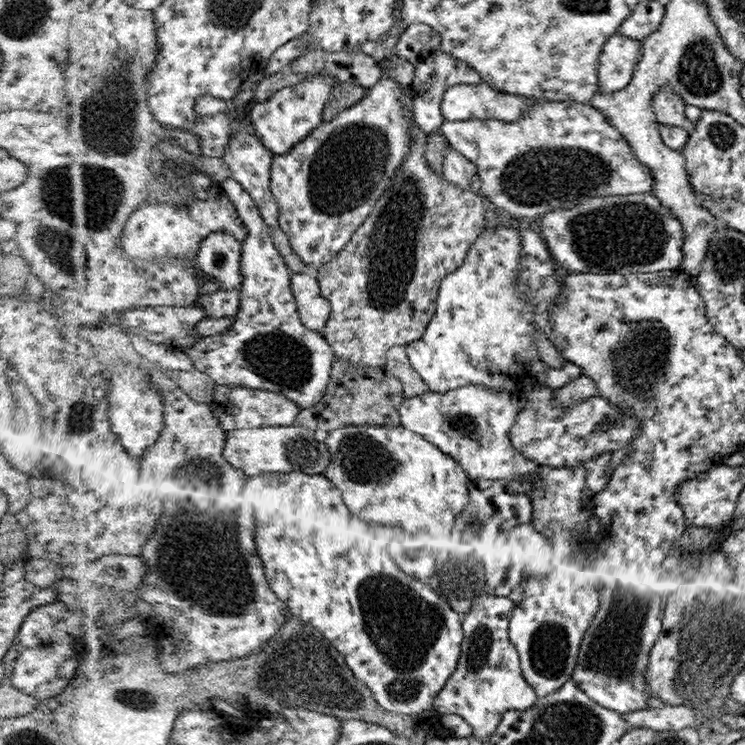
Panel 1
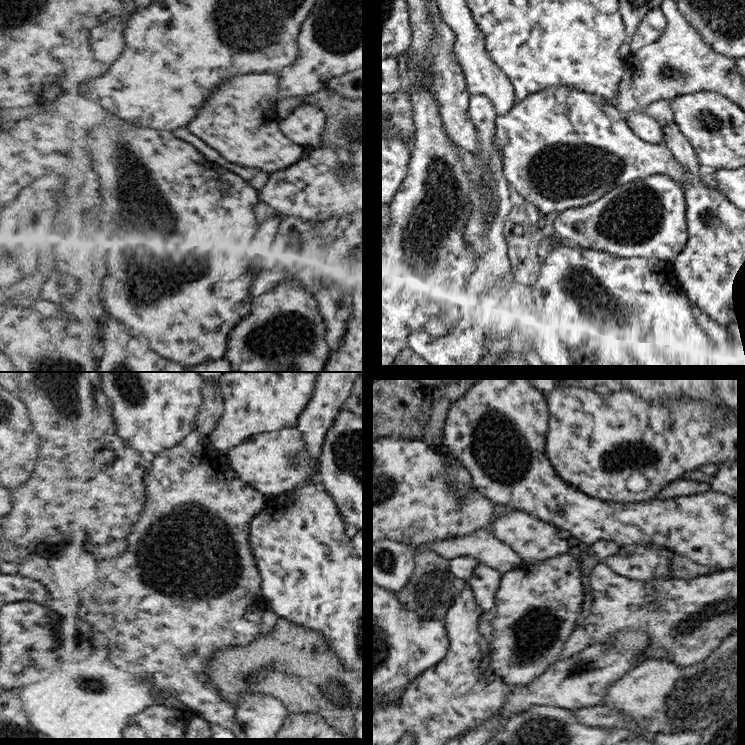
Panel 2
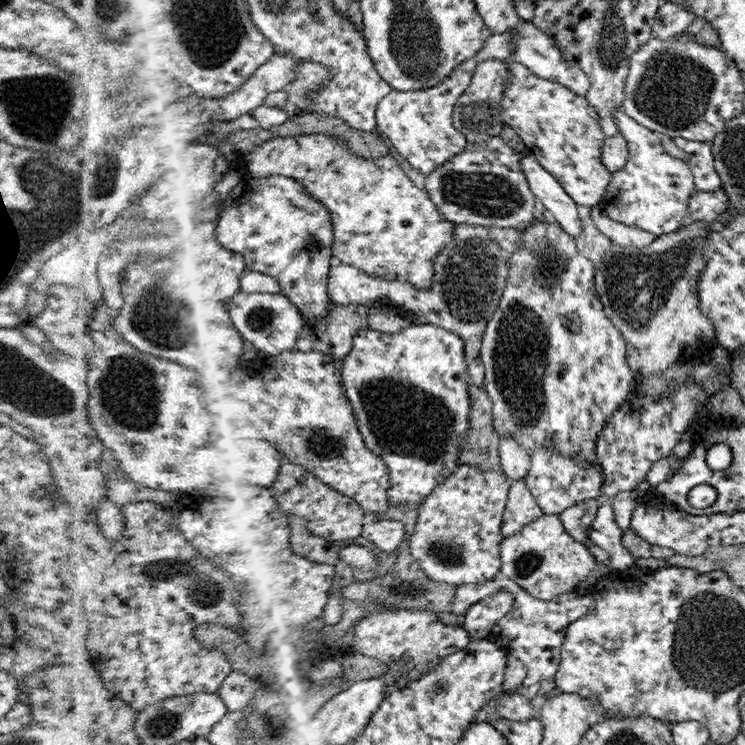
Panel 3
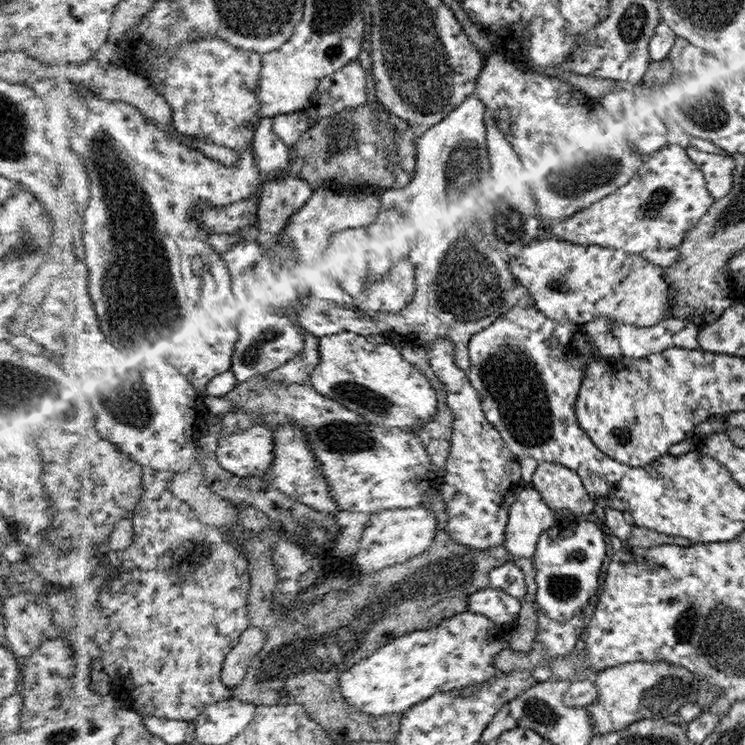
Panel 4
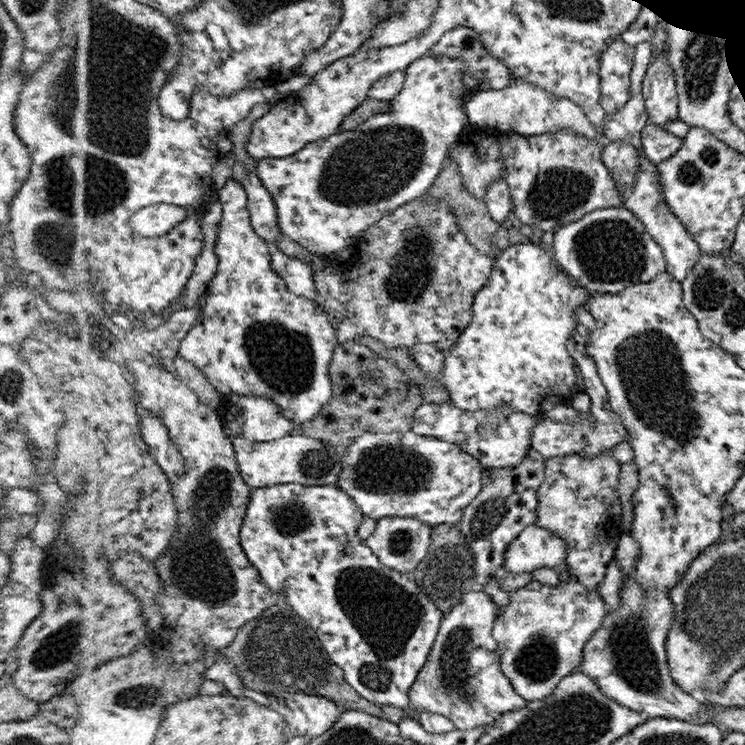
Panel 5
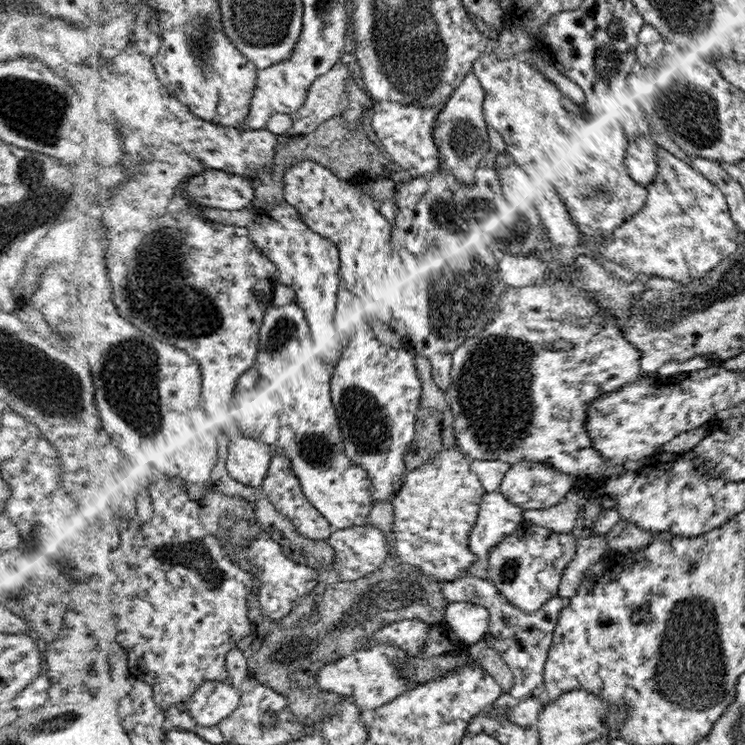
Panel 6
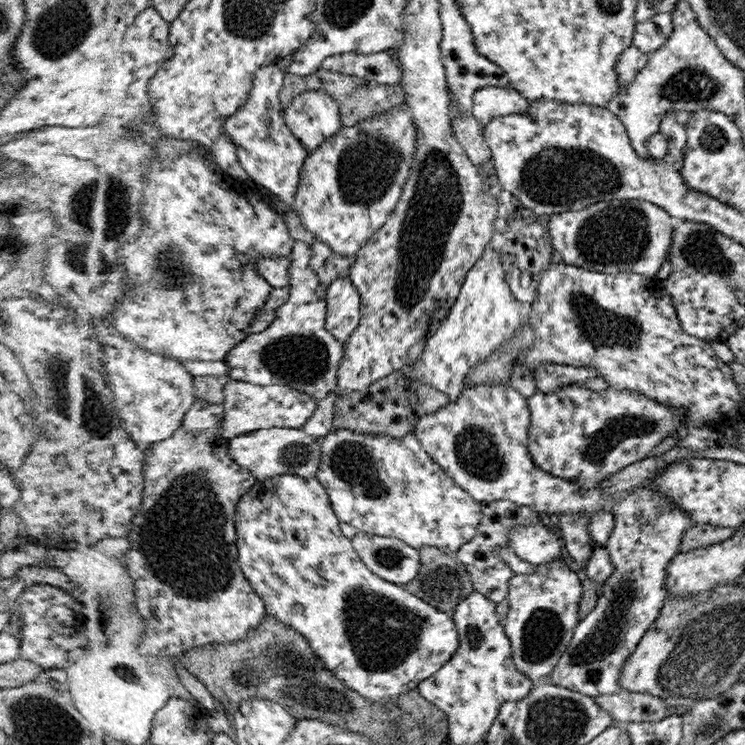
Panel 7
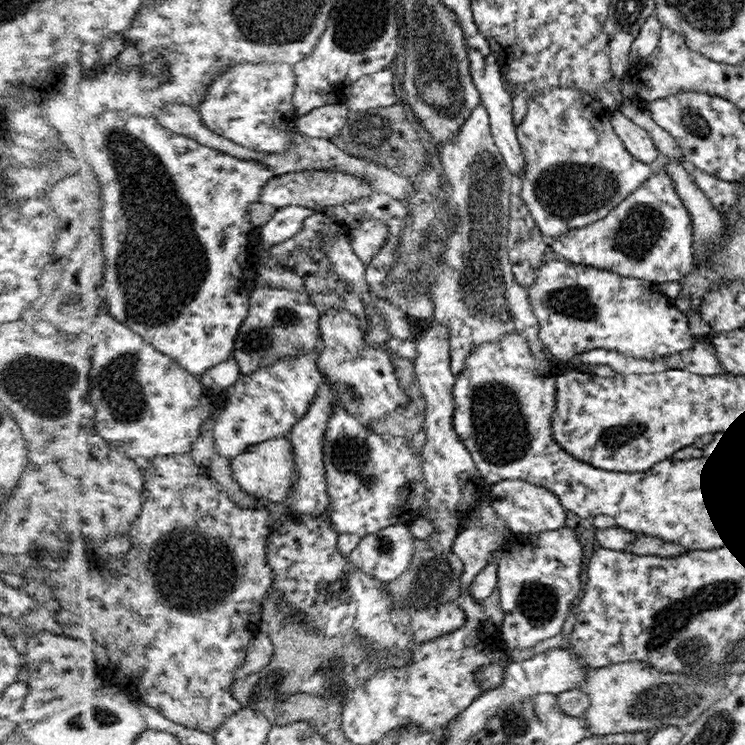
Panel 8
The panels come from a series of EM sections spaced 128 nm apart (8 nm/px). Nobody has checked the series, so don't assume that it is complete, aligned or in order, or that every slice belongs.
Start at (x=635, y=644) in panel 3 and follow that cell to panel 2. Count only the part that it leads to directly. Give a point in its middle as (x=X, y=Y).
(x=688, y=616)

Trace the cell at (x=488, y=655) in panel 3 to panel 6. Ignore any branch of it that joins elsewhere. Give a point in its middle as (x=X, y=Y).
(x=411, y=739)

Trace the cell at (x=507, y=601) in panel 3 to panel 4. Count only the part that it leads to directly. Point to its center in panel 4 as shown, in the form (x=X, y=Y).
(x=503, y=609)

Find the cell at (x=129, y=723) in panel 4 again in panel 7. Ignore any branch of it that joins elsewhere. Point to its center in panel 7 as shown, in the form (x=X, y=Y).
(x=181, y=735)

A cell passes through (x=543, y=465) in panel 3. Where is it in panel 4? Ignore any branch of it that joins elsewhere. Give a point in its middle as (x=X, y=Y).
(x=562, y=490)

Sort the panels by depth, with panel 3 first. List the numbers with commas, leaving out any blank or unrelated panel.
3, 6, 4, 8, 2, 7, 1, 5

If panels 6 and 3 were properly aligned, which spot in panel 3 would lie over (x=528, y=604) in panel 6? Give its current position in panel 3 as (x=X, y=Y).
(x=541, y=601)

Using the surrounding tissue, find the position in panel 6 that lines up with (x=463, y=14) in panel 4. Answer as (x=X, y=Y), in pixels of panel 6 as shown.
(x=459, y=0)

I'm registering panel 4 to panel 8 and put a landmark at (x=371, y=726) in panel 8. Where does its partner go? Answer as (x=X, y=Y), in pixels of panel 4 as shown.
(x=383, y=707)

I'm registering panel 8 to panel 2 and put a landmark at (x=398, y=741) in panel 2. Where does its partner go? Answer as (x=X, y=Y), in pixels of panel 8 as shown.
(x=403, y=721)

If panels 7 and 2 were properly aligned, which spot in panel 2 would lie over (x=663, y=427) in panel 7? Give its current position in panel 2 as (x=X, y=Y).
(x=667, y=461)

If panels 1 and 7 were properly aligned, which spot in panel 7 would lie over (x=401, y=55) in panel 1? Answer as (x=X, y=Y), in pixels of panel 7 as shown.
(x=430, y=56)

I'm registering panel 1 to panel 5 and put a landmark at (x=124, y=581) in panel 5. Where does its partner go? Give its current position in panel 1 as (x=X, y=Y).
(x=121, y=576)

